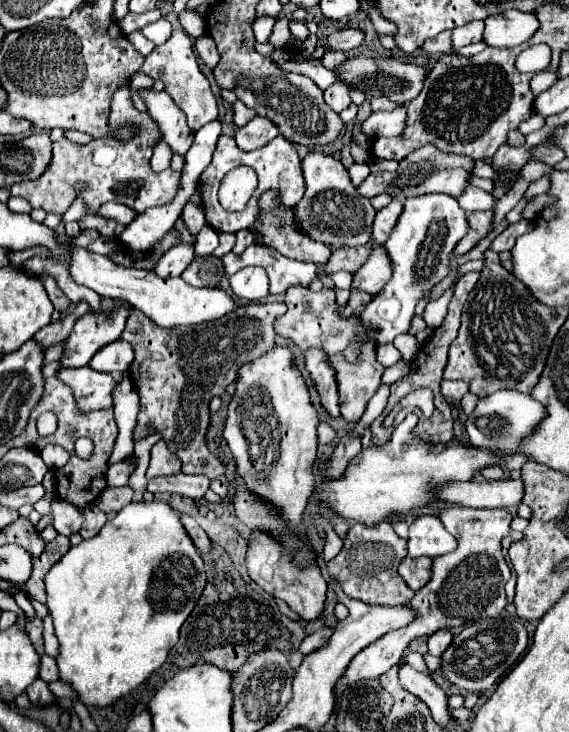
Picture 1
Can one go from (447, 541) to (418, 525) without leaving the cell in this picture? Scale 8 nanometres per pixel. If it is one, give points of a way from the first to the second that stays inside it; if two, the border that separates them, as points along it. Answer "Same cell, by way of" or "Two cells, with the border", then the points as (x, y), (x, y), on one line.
Same cell, by way of (435, 525)

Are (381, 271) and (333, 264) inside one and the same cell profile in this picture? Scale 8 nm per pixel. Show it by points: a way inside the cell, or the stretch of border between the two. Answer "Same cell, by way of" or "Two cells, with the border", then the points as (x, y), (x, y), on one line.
Two cells, with the border (353, 276), (367, 262), (367, 257), (371, 252), (372, 244)

